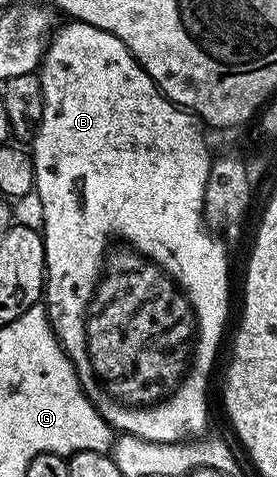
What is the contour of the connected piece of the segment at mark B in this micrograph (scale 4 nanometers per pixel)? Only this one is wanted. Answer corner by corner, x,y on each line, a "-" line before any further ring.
67,22
67,25
63,29
61,28
52,35
47,51
43,53
43,63
37,69
41,90
43,91
43,117
39,123
35,139
30,141
29,144
31,161
35,167
34,195
39,196
39,208
43,211
41,235
45,246
45,266
47,267
45,277
47,317
53,326
55,337
59,339
59,345
65,349
67,357
73,362
75,373
79,375
79,381
85,390
85,394
116,433
145,438
149,442
165,442
166,444
177,444
186,441
188,438
202,437
204,435
202,432
207,428
207,387
211,384
211,367
215,364
215,355
219,352
219,343
222,342
223,331
227,328
227,303
231,300
231,280
227,277
227,248
217,237
211,236
212,229
205,223
203,215
205,186
207,185
213,159
212,153
207,153
207,144
203,141
204,125
194,112
188,112
187,109
179,107
160,92
159,87
153,82
153,78
149,78
147,71
141,67
139,61
133,58
133,54
121,42
121,38
113,38
113,34
109,34
105,30
97,30
97,26
89,26
78,22

